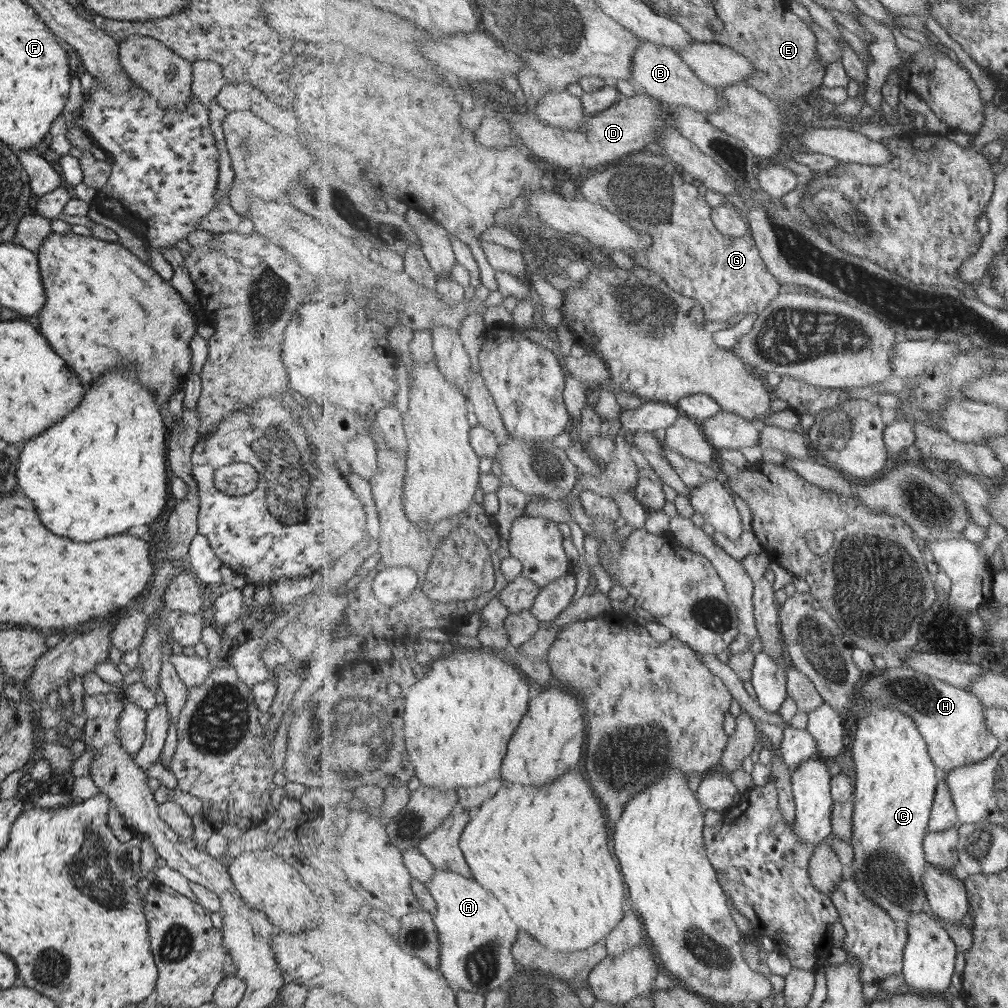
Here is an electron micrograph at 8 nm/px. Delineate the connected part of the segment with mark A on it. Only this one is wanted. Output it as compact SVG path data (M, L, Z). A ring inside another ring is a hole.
M436 869L433 878L427 884L436 900L438 910L433 920L441 940L439 952L441 952L442 962L438 970L448 983L456 991L465 990L487 996L513 980L517 962L511 950L517 940L519 926L513 924L507 908L493 896L493 892L485 888L474 876L467 878L458 872L443 869Z

